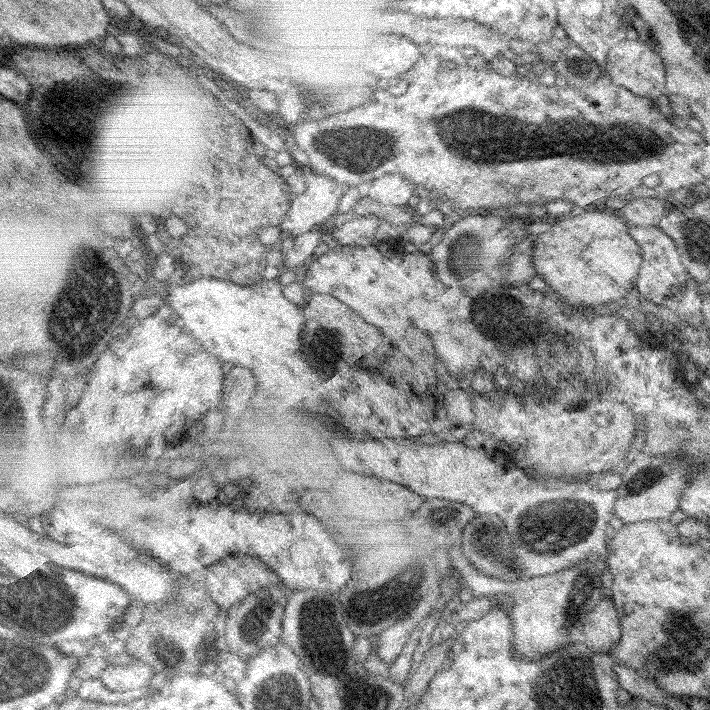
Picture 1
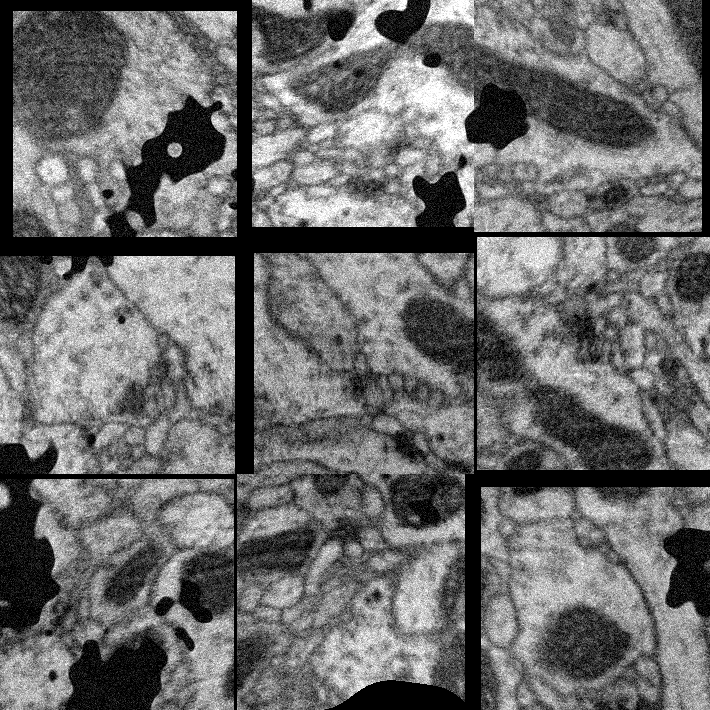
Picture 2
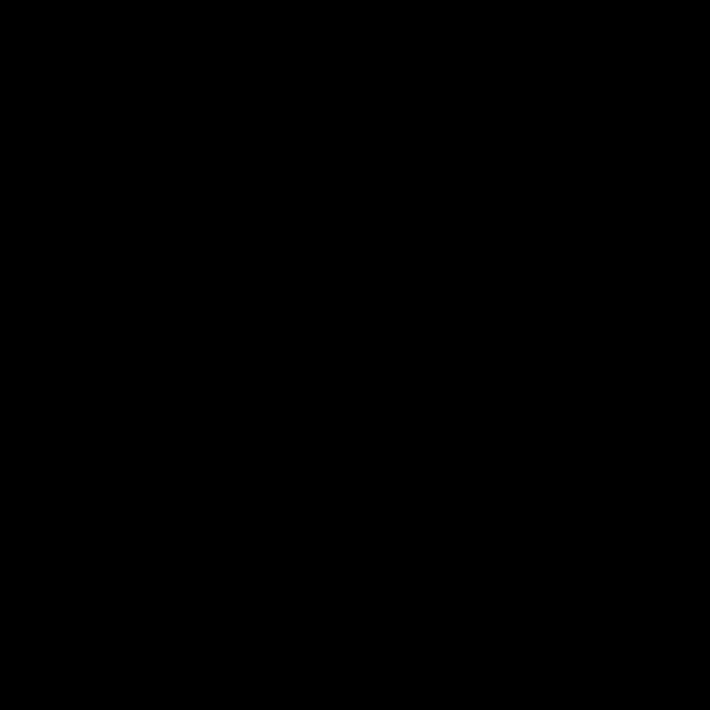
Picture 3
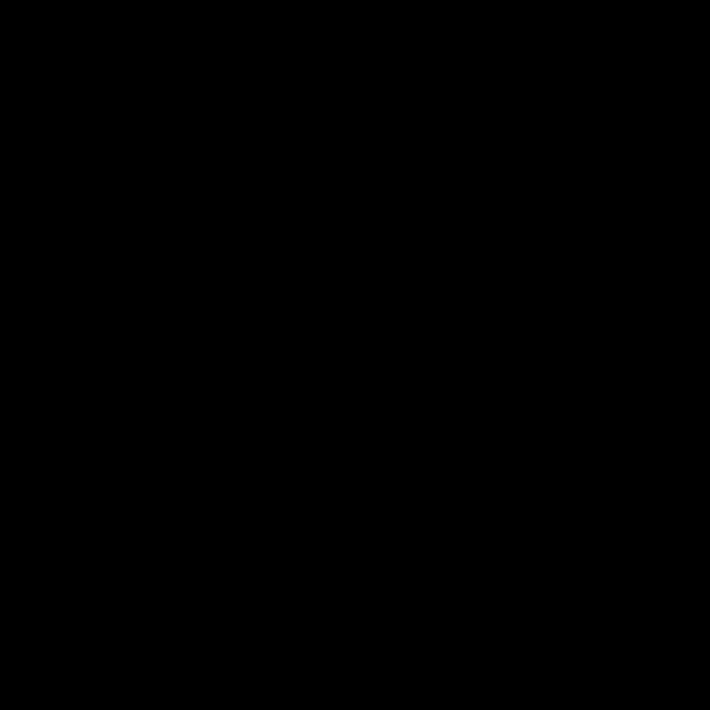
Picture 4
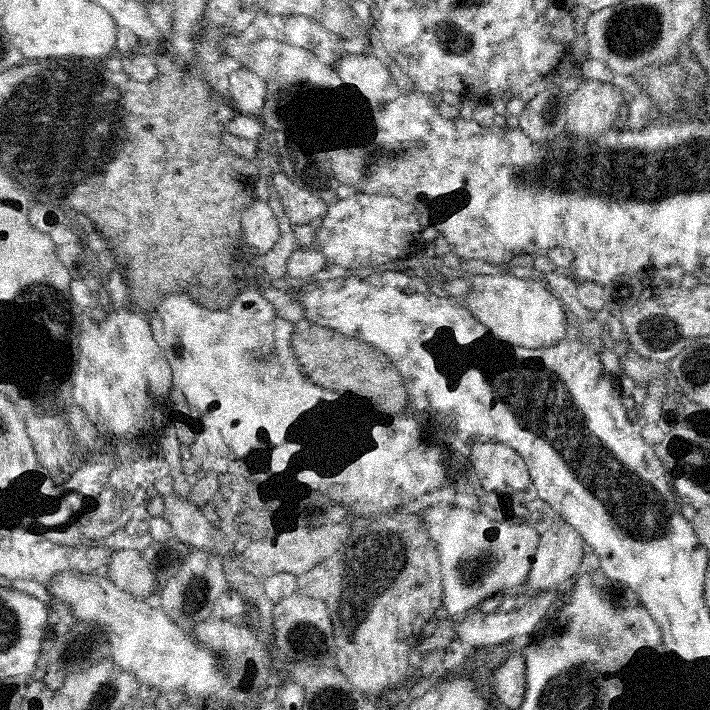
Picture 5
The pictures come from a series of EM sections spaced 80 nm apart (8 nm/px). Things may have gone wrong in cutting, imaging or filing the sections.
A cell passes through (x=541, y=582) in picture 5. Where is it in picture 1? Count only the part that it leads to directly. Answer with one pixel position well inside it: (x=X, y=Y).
(x=653, y=487)

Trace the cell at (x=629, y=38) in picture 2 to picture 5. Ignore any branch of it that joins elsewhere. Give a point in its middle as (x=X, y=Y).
(x=590, y=108)

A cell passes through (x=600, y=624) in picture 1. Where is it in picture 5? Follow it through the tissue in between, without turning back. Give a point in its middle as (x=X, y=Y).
(x=510, y=680)

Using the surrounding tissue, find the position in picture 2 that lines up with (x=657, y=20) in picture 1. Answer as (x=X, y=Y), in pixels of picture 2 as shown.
(x=646, y=8)

